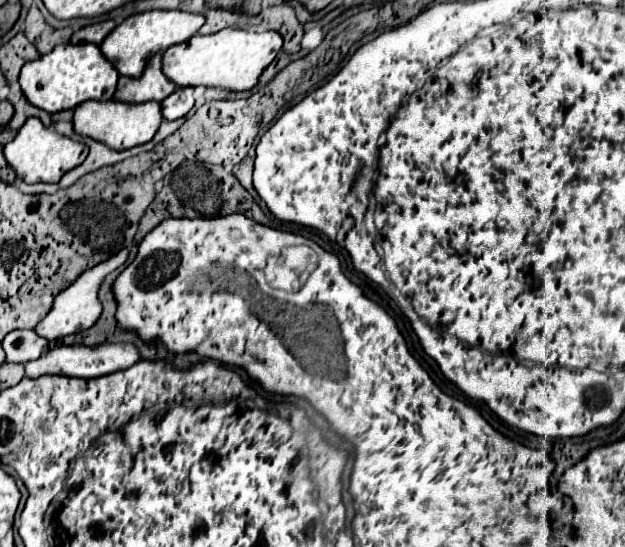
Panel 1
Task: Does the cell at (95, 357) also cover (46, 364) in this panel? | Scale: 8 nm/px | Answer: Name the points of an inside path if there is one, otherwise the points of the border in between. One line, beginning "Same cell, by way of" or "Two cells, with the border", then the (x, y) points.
Same cell, by way of (81, 355)

